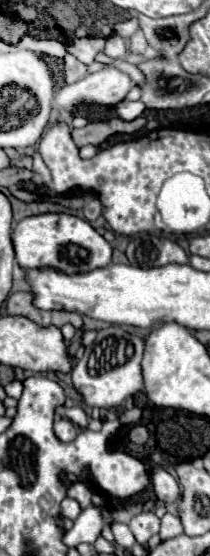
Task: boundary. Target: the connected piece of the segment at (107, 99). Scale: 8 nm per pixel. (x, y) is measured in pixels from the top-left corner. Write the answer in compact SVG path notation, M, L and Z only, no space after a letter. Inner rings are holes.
M106 66L100 72L88 74L74 84L66 84L56 94L56 104L64 110L74 110L76 104L116 106L132 90L132 78L118 68Z

